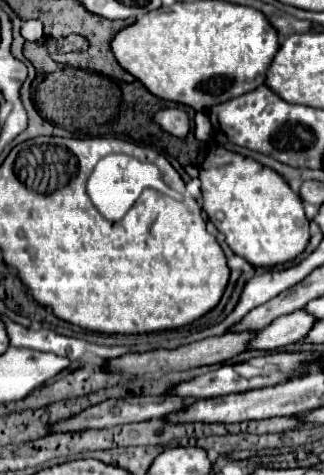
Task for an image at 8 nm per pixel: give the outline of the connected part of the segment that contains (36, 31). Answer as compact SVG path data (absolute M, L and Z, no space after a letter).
M26 21L22 25L22 37L26 41L38 41L44 37L44 31L42 31L42 23L40 21Z

